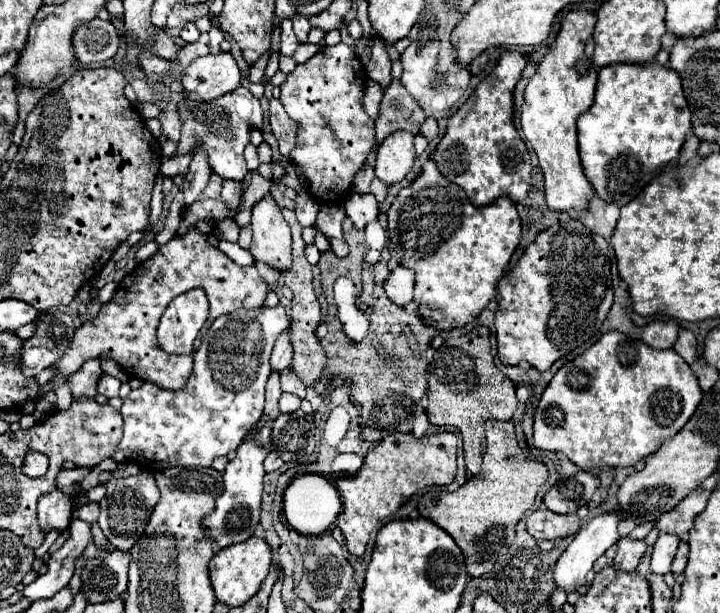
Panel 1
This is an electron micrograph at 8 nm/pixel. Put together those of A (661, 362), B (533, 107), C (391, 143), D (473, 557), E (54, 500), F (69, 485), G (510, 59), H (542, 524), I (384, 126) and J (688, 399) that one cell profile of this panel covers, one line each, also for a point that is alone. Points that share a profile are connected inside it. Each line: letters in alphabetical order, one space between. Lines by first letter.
A J
B
C
D
E
F
G
H
I

